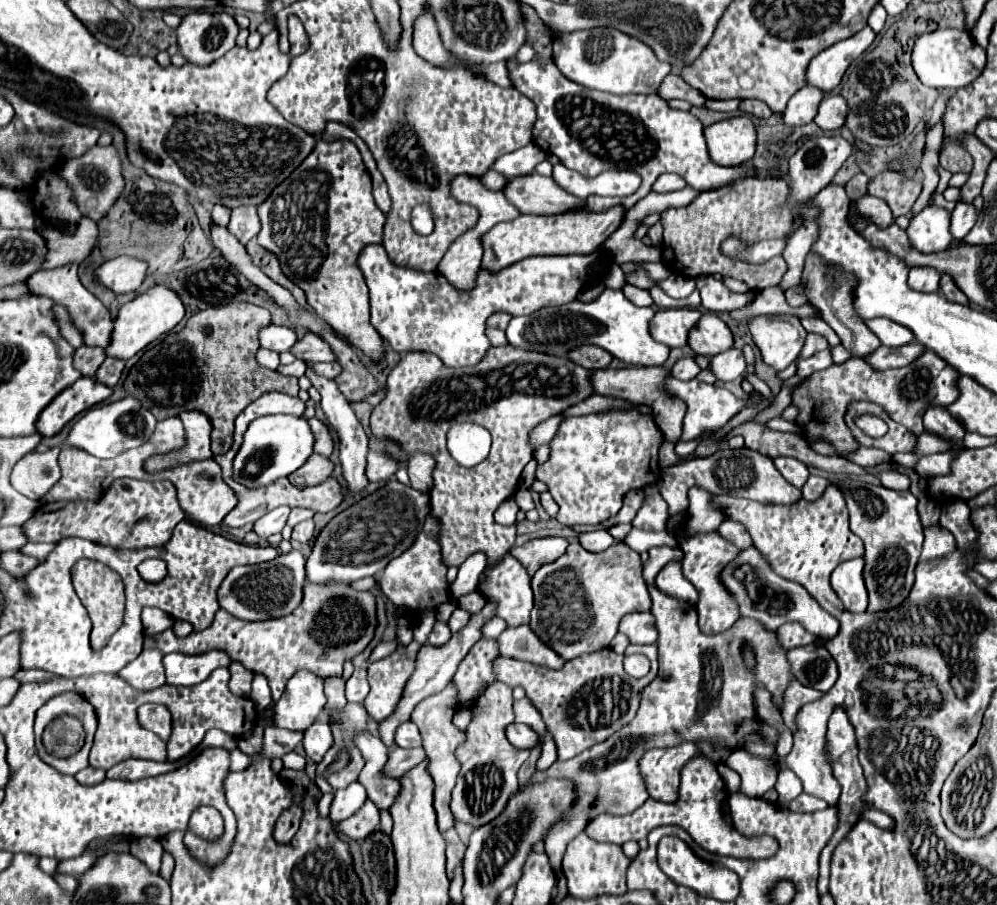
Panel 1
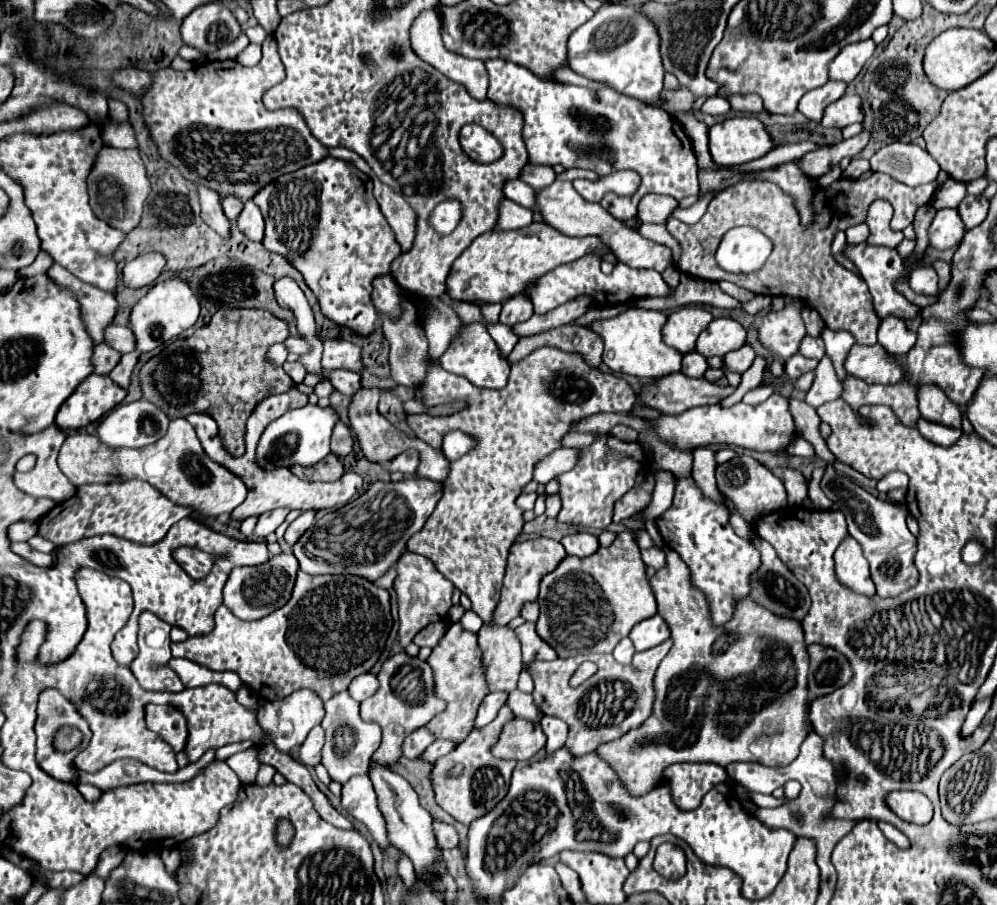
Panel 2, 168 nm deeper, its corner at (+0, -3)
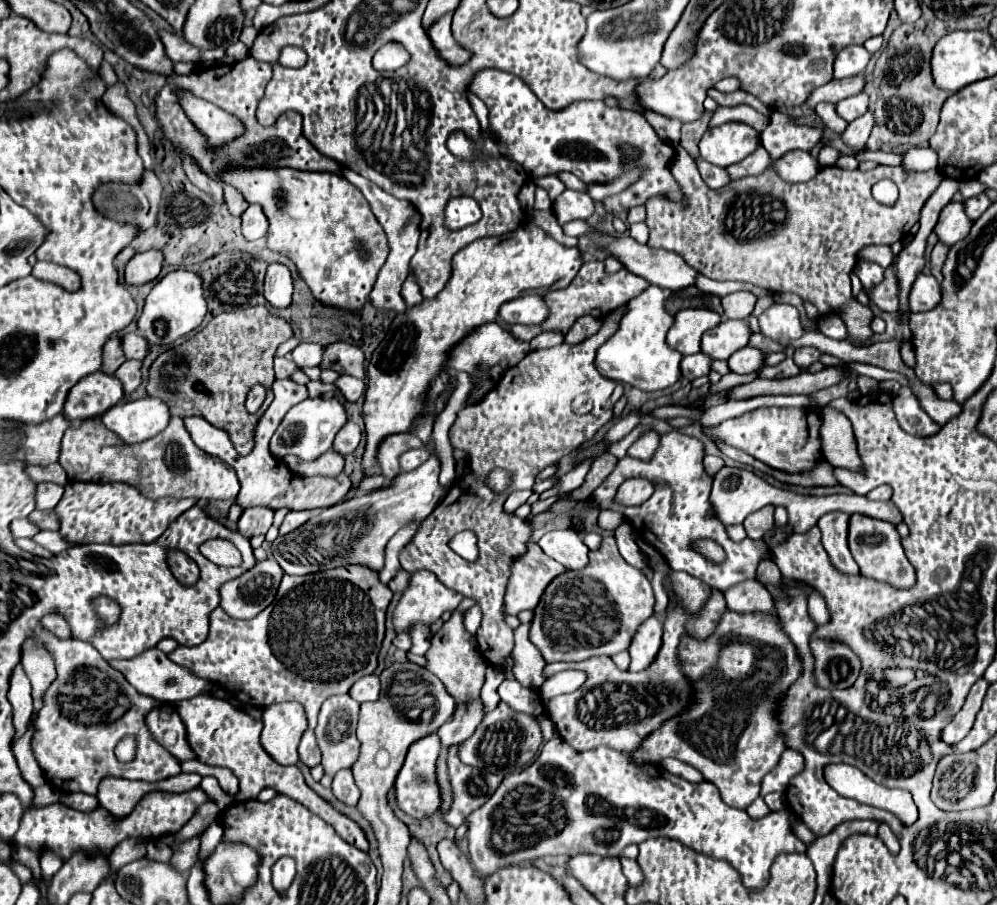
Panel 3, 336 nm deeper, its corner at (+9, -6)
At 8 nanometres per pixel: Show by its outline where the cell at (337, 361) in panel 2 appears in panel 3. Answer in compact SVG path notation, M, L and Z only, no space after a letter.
M334 342L324 348L324 360L320 368L332 368L338 374L350 374L354 378L364 378L364 352L348 342Z

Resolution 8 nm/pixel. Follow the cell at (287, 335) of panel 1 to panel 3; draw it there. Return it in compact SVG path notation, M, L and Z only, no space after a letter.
M300 342L290 354L292 354L292 360L296 362L296 366L300 366L300 368L318 366L322 362L324 346L312 344L312 342Z

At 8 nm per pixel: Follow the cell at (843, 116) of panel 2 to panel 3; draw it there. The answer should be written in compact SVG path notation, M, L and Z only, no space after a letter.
M864 92L856 94L856 96L850 96L850 98L844 98L842 102L836 104L836 114L840 118L844 118L846 122L852 122L856 120L858 116L862 116L864 112L868 110L868 96Z

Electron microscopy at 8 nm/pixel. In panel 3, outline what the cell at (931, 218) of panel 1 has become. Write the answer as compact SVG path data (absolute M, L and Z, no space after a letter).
M950 202L938 218L938 224L934 228L934 234L938 236L938 240L946 246L956 244L958 240L966 238L968 230L970 230L972 222L968 222L968 216L964 214L964 206L962 202Z

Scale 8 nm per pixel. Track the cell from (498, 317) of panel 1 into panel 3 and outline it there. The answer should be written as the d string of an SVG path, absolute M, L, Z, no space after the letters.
M522 296L512 302L504 302L498 312L498 320L504 326L512 324L540 324L548 316L548 308L544 306L542 298L536 296Z

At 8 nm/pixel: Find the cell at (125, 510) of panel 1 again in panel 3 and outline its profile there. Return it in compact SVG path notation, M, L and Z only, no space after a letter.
M68 482L64 498L56 506L60 522L58 532L72 544L136 544L156 542L172 520L196 504L194 498L186 500L150 500L128 484L92 484L92 482Z

